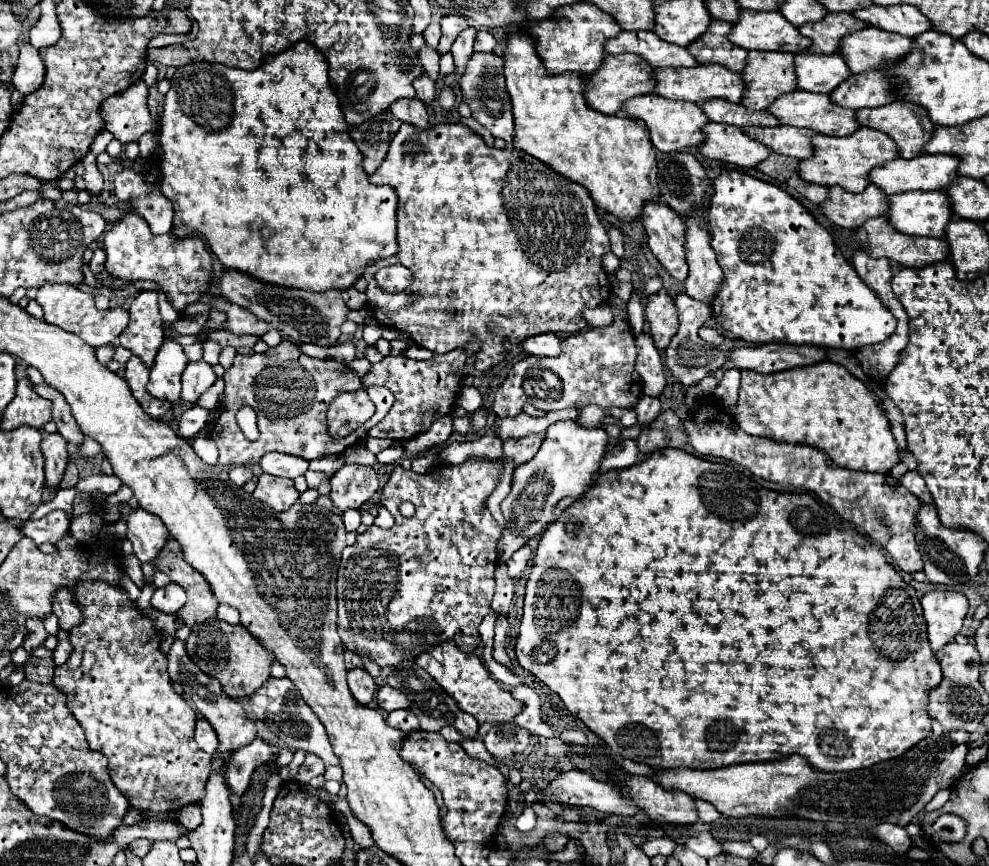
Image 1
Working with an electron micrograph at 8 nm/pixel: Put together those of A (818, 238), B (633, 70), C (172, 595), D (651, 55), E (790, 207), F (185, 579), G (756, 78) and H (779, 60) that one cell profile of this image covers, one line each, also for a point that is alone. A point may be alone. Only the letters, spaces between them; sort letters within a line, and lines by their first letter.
A E
B
C
D
F
G H

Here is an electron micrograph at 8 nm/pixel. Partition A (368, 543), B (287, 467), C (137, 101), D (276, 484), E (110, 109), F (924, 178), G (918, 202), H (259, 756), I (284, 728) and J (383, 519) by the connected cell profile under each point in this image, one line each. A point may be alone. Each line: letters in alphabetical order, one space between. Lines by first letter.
A
B
C E
D
F
G
H
I
J

